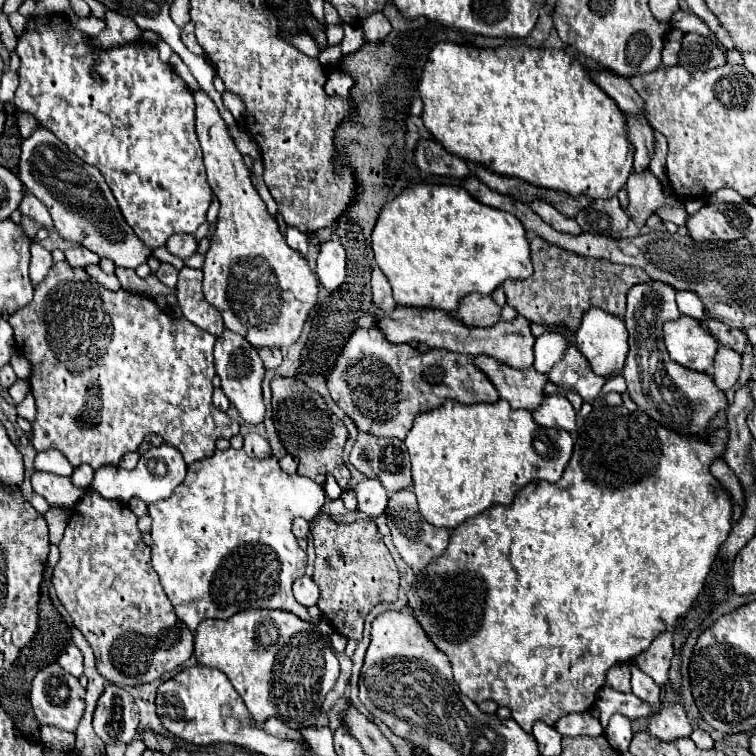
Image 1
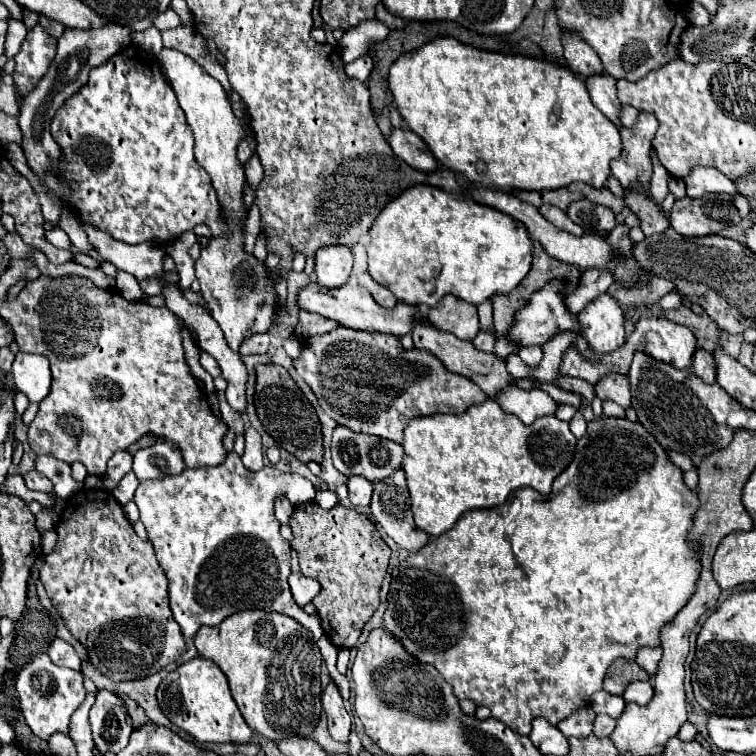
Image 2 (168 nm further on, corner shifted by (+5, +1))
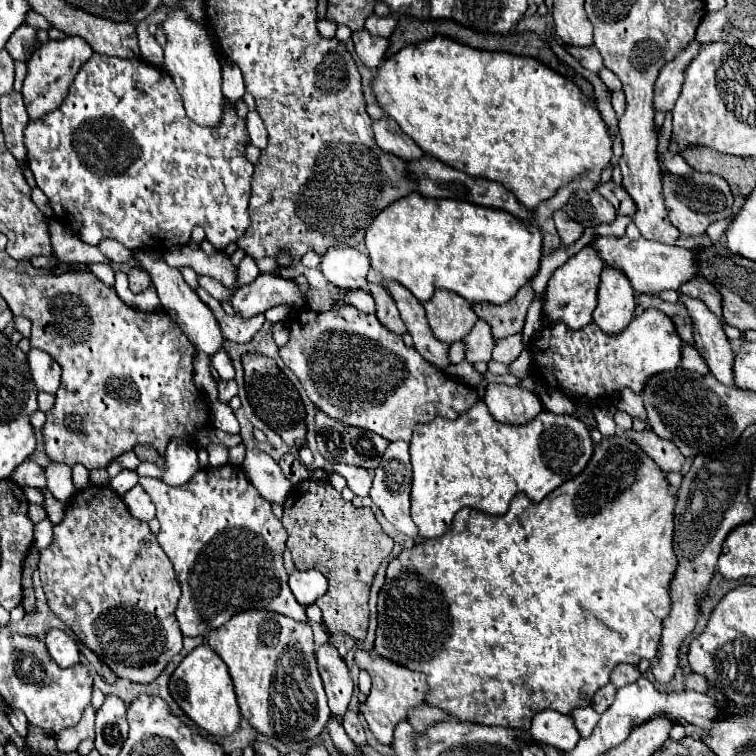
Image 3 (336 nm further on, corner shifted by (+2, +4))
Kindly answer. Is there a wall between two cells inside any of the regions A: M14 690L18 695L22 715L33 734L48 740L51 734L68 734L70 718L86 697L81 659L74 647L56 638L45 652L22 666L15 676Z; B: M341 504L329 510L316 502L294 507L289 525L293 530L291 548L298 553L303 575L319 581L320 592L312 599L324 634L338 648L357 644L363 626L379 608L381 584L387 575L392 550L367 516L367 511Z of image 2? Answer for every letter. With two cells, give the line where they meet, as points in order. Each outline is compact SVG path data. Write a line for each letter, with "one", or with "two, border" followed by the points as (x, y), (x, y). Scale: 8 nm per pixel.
A: two, border (48, 652), (48, 657), (55, 664), (80, 671)
B: one

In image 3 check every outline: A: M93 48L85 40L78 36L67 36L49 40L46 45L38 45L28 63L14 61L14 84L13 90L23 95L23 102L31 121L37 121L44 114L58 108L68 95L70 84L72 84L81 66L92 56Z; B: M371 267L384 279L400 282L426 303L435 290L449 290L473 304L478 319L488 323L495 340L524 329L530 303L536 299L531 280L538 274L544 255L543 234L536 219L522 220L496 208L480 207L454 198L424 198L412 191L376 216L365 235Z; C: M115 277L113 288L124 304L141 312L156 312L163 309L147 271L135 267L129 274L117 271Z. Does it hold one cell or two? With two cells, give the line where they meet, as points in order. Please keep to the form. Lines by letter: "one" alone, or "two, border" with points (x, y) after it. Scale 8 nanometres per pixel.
A: two, border (27, 63), (27, 71), (22, 81), (21, 92)
B: two, border (530, 282), (527, 281), (504, 303), (478, 302), (473, 305)
C: two, border (127, 274), (128, 287), (133, 292), (138, 292), (148, 285), (152, 285)

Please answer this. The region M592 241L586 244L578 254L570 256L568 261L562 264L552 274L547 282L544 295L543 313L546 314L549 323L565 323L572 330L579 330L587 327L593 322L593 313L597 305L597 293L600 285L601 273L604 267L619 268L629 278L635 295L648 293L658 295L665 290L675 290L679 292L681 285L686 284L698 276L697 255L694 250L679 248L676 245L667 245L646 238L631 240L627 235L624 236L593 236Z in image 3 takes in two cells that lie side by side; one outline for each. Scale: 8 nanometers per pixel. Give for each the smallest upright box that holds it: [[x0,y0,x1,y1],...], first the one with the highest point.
[[593,236,698,295],[543,236,606,331]]

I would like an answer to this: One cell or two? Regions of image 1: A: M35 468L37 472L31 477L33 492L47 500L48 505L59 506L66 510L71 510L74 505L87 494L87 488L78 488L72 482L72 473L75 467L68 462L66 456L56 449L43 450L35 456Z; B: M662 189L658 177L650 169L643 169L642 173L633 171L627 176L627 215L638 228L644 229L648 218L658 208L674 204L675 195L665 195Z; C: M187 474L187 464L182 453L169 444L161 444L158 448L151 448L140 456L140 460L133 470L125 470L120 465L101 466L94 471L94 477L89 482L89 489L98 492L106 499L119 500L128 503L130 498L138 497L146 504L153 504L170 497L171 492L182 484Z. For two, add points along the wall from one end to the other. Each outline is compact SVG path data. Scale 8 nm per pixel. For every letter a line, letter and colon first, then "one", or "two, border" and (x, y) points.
A: two, border (37, 471), (50, 471), (58, 475), (70, 477)
B: one
C: one

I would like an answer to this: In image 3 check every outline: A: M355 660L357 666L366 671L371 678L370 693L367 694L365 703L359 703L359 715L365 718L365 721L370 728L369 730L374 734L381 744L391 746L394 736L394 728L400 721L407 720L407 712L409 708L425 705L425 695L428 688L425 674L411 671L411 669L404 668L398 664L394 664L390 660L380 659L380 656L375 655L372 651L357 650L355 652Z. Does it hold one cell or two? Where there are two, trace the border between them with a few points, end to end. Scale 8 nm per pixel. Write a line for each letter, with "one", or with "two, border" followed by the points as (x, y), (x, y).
A: one

